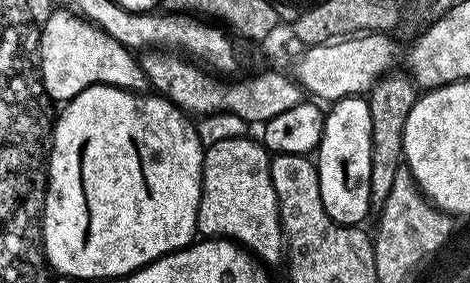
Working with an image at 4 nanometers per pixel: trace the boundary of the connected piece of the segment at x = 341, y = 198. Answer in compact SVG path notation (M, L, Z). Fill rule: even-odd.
M365 96L345 97L329 106L324 135L316 150L316 164L324 211L328 211L336 223L361 226L362 220L372 212L372 115Z

